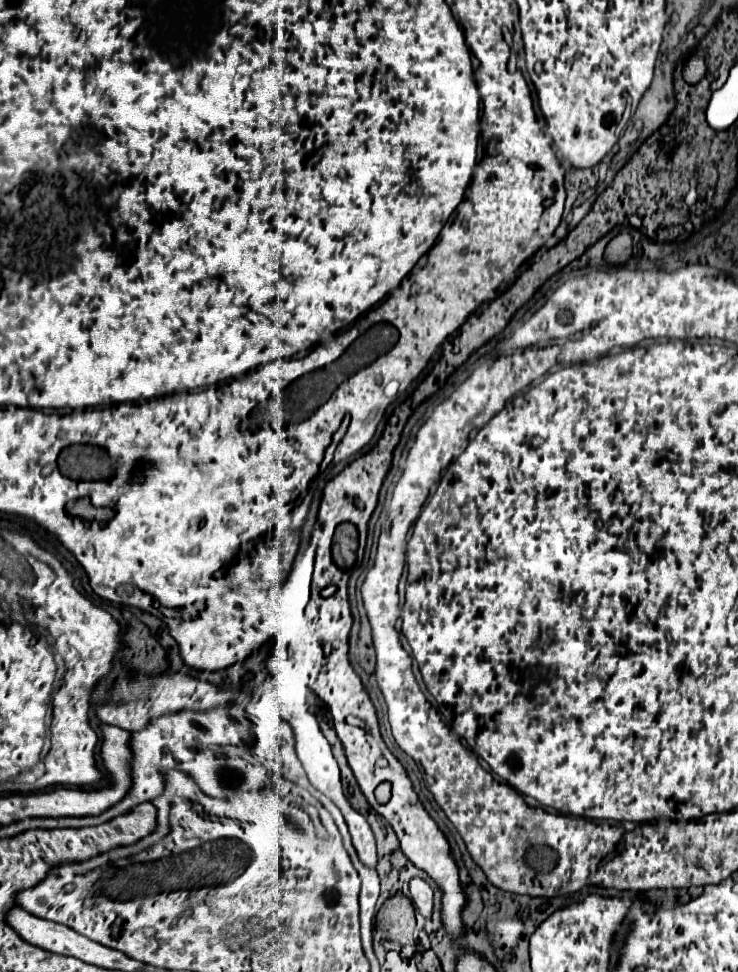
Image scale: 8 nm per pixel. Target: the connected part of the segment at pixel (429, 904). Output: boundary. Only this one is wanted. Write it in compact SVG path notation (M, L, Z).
M414 878L410 882L410 896L412 896L412 902L414 902L416 910L424 918L430 918L432 916L432 908L434 908L434 892L428 886L428 882L424 882L422 878Z

